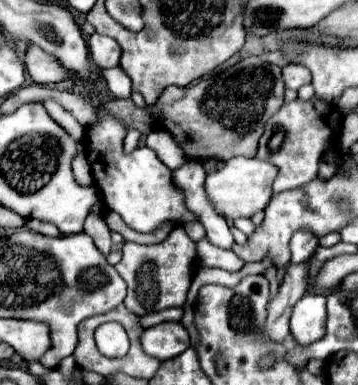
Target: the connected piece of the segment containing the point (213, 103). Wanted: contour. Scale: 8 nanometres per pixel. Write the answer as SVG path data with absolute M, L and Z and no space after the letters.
M248 56L228 70L212 74L208 80L202 80L188 88L166 88L156 104L162 114L160 120L152 118L146 110L134 106L132 100L112 100L106 104L106 110L114 118L120 118L120 122L128 128L136 128L142 134L148 134L154 128L162 126L174 136L174 140L186 150L192 160L228 160L234 156L254 158L260 134L264 132L264 124L284 104L282 68L260 58L262 56Z

